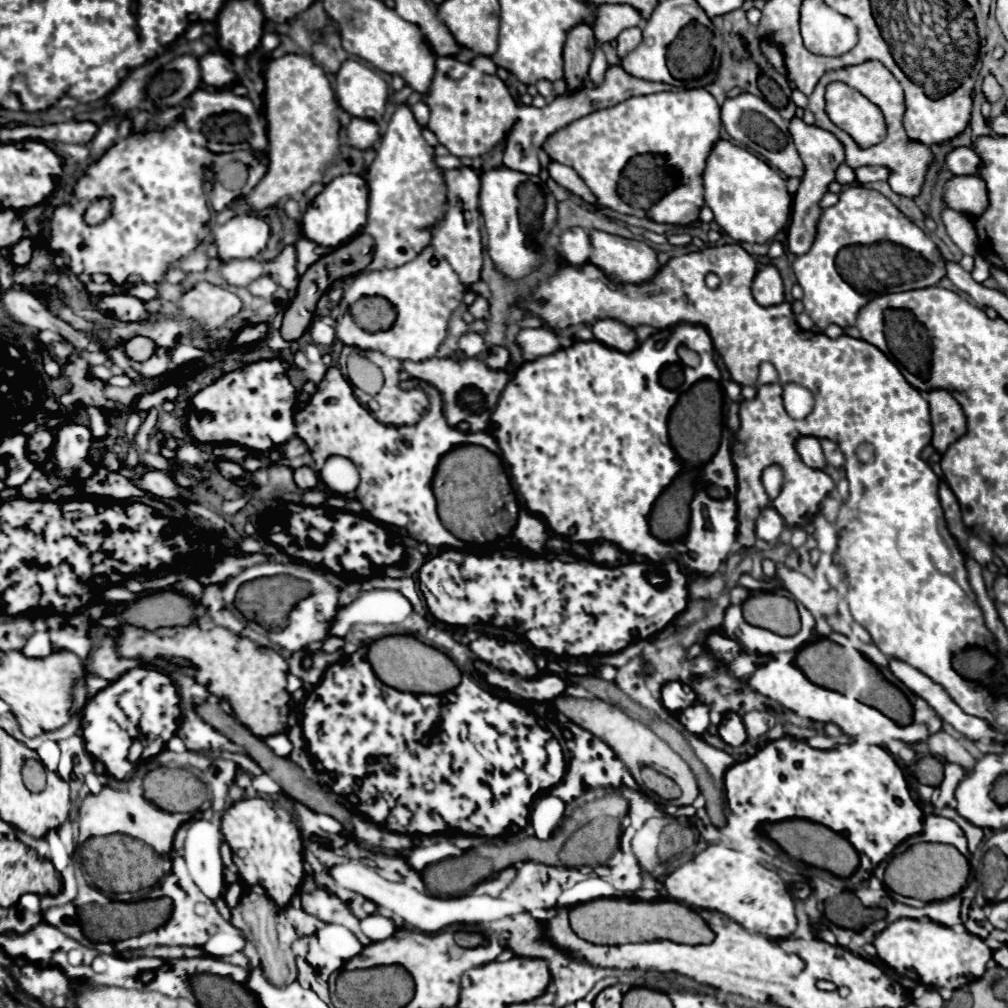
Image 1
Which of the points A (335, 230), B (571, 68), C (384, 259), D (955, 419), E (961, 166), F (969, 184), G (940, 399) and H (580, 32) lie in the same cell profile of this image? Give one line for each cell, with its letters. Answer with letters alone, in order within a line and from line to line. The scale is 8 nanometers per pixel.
A
B H
C
D G
E
F

